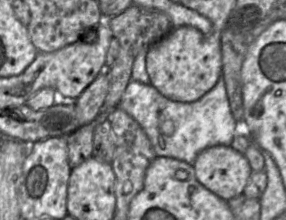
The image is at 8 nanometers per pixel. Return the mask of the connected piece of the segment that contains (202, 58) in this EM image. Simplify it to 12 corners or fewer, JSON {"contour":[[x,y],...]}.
{"contour":[[173,28],[146,70],[164,97],[194,102],[222,74],[221,36]]}

